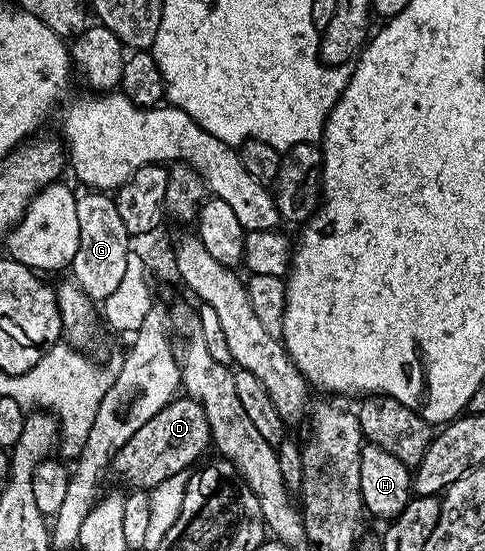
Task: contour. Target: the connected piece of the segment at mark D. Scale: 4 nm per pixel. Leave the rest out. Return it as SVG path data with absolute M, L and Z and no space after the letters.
M177 396L172 399L158 416L154 416L122 448L118 448L112 457L111 473L116 473L124 482L129 482L132 490L151 492L162 480L170 480L170 476L178 476L187 471L187 466L195 467L201 461L204 449L209 449L212 441L210 424L206 420L206 412L202 412L202 404L193 398Z

